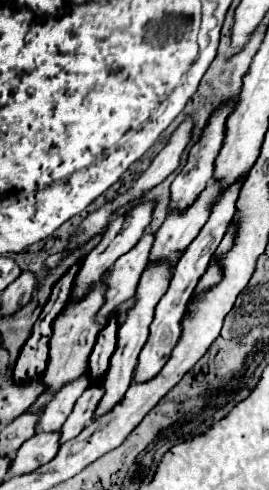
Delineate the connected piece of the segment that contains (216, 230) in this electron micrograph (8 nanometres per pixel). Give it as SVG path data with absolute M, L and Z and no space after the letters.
M236 182L234 186L230 186L226 192L222 192L222 196L218 198L218 202L212 206L212 214L206 222L206 226L202 228L202 232L196 236L196 240L188 246L188 250L184 252L184 256L180 258L180 262L174 268L174 276L170 280L168 292L162 296L162 300L156 306L156 316L154 322L150 324L150 336L148 342L144 344L142 352L140 352L140 362L136 366L134 372L134 382L146 382L150 378L154 378L164 364L170 358L170 352L174 350L178 338L180 338L180 318L184 316L186 304L192 296L192 288L196 288L196 280L200 280L200 274L204 274L204 268L208 268L208 260L212 260L212 252L216 252L220 240L224 238L224 232L228 230L228 224L236 212L236 198L238 198L238 190L240 190L242 182Z

